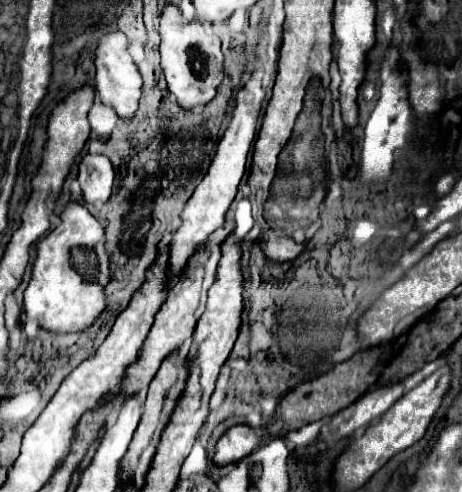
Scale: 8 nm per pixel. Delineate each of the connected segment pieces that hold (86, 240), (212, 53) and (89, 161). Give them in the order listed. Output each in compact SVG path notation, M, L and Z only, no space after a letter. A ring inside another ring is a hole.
M70 203L62 213L62 223L50 231L44 239L36 245L36 261L32 269L30 285L24 291L24 311L26 317L36 319L38 325L44 331L50 333L82 333L102 315L102 309L106 309L106 295L104 287L112 279L110 269L110 253L104 247L104 227L98 223L96 217L90 215L90 211L78 203ZM72 247L86 247L94 249L98 253L98 281L96 283L84 283L78 273L72 271L70 265L70 249Z
M168 5L160 17L160 37L162 69L168 89L176 97L178 105L184 111L192 111L194 107L212 101L216 97L216 87L224 79L224 55L220 49L220 39L216 35L210 35L204 25L186 19L174 5Z
M84 155L78 165L78 183L84 193L84 201L94 205L96 201L110 201L114 187L114 167L106 155Z

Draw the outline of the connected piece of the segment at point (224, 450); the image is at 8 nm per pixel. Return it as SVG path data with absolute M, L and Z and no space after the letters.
M238 425L232 427L226 435L222 435L222 439L216 445L216 455L214 461L218 465L228 465L232 461L238 461L246 455L252 453L252 449L256 449L258 445L264 445L264 439L258 439L256 433L246 427L246 425Z

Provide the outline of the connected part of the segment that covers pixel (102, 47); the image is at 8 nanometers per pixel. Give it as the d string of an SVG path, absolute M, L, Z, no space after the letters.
M120 31L104 35L98 43L94 89L100 97L100 101L104 105L112 107L122 121L130 123L136 117L138 107L140 107L140 99L142 99L142 77L140 77L140 71L128 51L128 41L126 41L124 33L120 33Z

